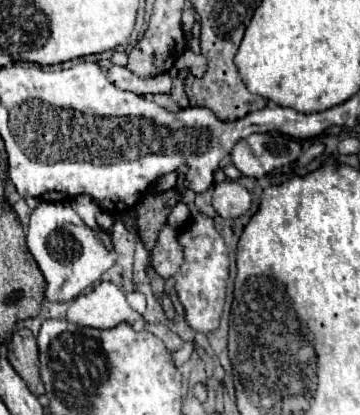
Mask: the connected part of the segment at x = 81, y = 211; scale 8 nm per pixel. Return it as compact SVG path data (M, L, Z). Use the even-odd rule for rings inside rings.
M79 195L71 201L71 207L77 211L77 215L95 231L99 231L99 225L95 223L95 213L99 211L97 203L89 195Z

